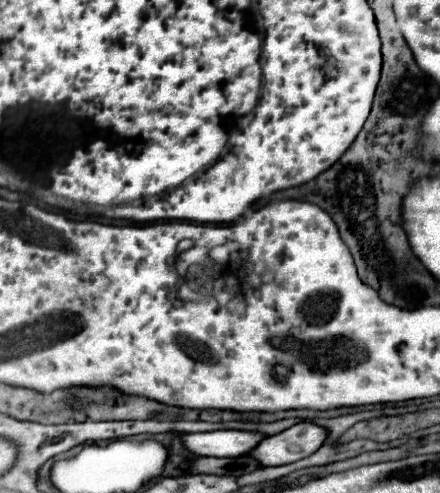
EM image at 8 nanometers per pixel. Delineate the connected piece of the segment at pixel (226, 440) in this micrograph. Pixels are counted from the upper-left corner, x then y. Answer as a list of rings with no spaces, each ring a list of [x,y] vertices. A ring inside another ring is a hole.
[[[218,430],[202,434],[182,434],[182,444],[196,456],[214,456],[214,458],[238,458],[248,454],[264,438],[258,432],[240,432],[240,430]]]

